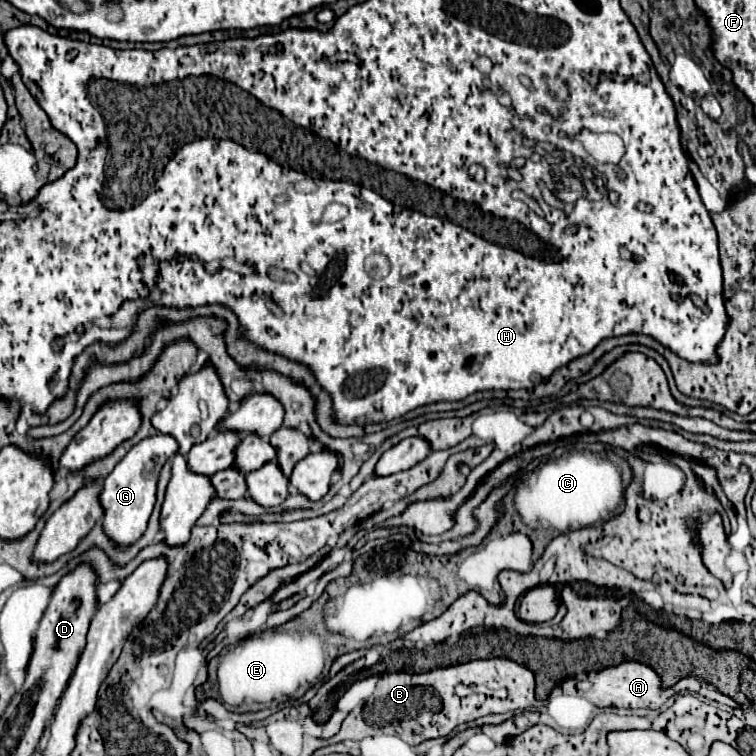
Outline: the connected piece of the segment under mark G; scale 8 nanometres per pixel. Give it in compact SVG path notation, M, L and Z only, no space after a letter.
M155 434L139 444L135 444L125 458L115 466L115 470L105 478L103 482L103 492L99 496L101 506L105 510L103 516L103 528L105 532L117 540L121 546L133 544L147 528L147 520L151 516L153 504L155 504L155 490L157 490L157 478L167 462L175 452L179 450L179 444L173 436L167 434Z

